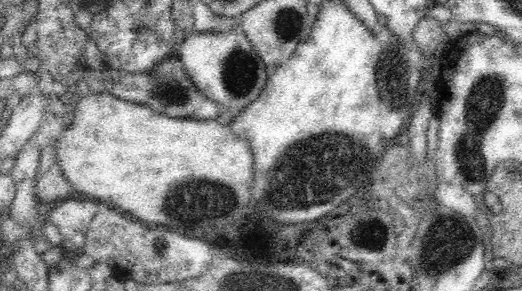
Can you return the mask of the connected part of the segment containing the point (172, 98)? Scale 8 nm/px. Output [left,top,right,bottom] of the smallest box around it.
[149,57,219,121]

